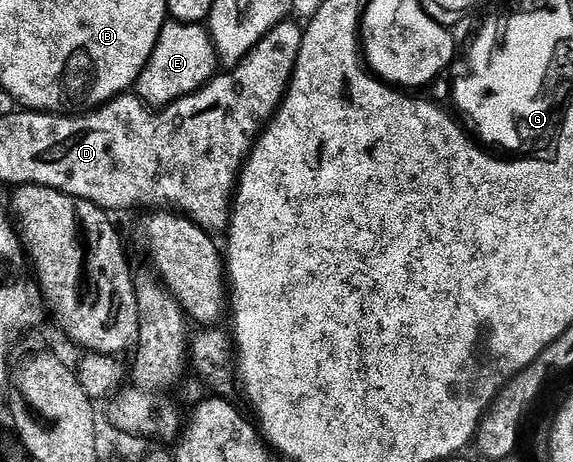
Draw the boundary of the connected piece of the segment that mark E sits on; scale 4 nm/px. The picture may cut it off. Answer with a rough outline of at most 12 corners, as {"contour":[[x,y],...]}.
{"contour":[[165,23],[138,80],[153,109],[171,107],[217,74],[203,26]]}

